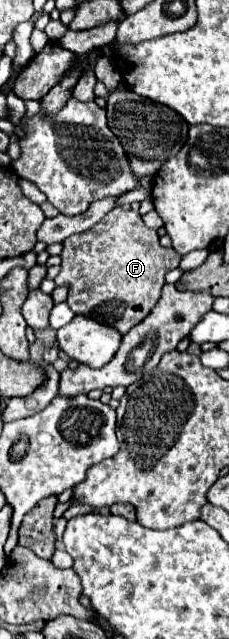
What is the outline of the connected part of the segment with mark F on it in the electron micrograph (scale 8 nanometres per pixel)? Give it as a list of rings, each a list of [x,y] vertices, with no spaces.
[[[115,207],[89,231],[65,239],[61,259],[61,271],[55,283],[69,287],[67,305],[71,311],[125,333],[155,307],[165,275],[179,267],[181,255],[173,247],[161,247],[157,231],[149,229],[137,211]]]

